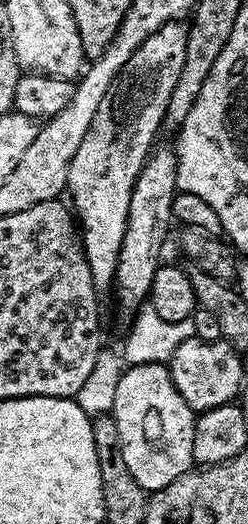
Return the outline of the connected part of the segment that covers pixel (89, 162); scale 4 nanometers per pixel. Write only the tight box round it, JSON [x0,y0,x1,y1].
[66,19,188,291]

